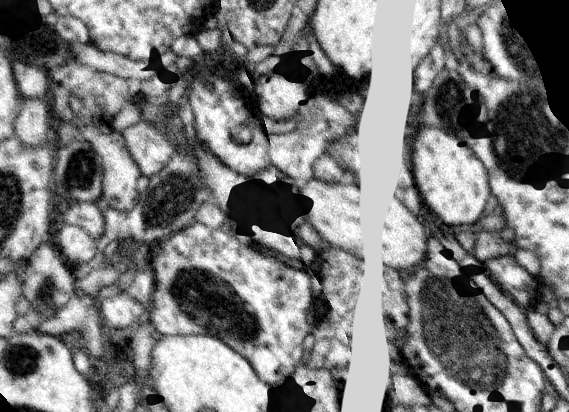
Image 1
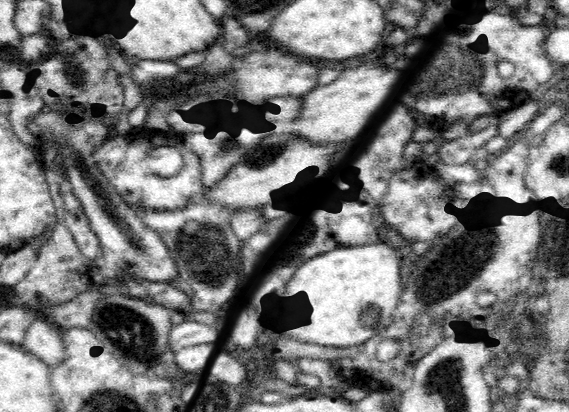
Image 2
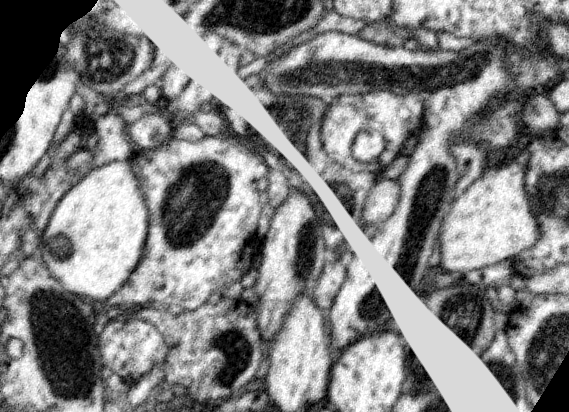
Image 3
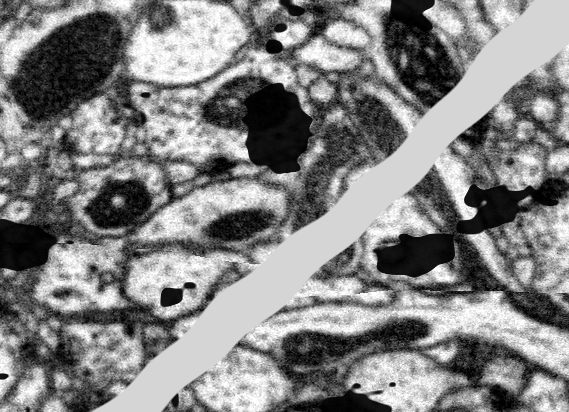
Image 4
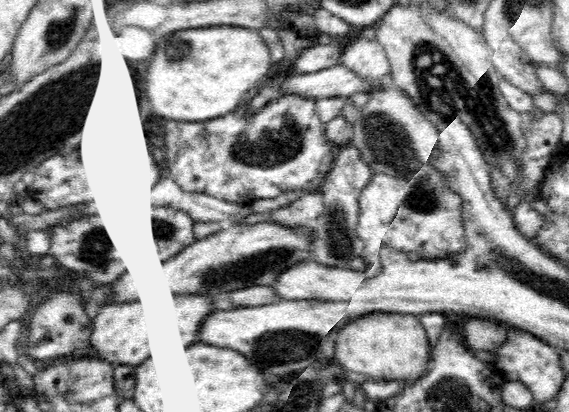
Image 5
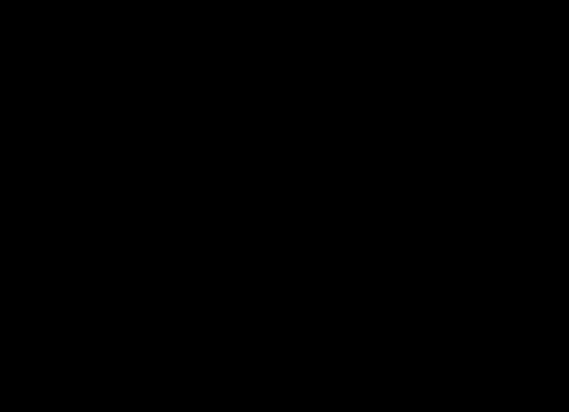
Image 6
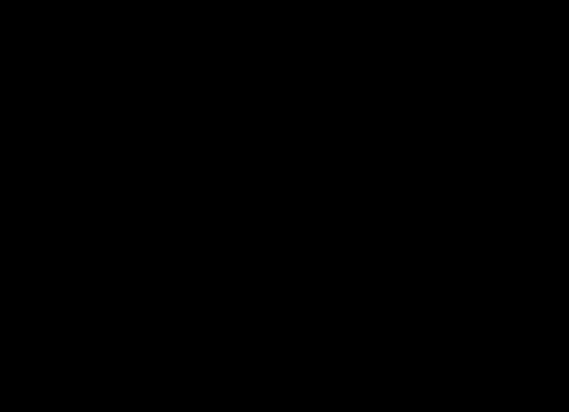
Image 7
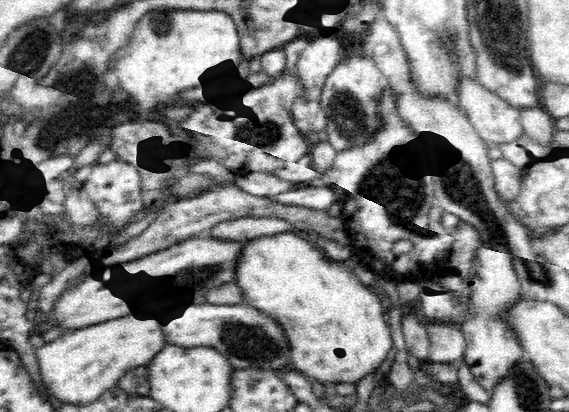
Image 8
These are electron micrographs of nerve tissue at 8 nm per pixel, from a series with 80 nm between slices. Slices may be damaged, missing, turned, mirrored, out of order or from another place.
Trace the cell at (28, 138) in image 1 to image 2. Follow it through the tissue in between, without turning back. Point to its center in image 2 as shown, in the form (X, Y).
(43, 340)

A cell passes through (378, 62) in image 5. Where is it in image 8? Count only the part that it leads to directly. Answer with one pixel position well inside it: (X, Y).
(314, 64)

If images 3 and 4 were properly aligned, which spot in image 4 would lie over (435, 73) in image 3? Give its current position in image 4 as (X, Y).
(485, 279)

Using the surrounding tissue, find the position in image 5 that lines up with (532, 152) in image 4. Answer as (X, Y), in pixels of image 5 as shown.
(546, 117)

